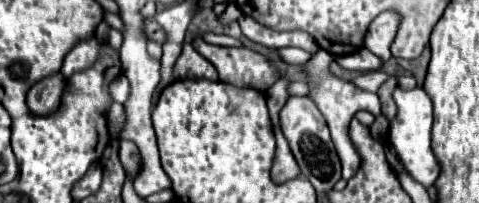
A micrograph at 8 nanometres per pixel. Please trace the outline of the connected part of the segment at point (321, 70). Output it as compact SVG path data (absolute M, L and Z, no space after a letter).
M319 50L317 54L313 54L305 64L303 64L303 72L305 72L305 80L309 84L309 98L317 104L317 108L323 112L325 120L327 120L327 126L331 130L331 136L333 136L333 142L335 142L335 148L337 148L337 154L341 158L341 164L343 164L343 178L349 180L355 170L359 168L359 154L355 154L355 148L351 146L349 142L349 136L347 136L347 130L349 130L349 122L351 118L355 116L355 112L359 110L367 110L371 114L381 114L381 102L379 102L379 96L375 92L367 92L367 90L361 90L357 86L353 86L349 80L343 80L339 76L335 76L329 66L333 62L333 56L327 54L325 50Z

